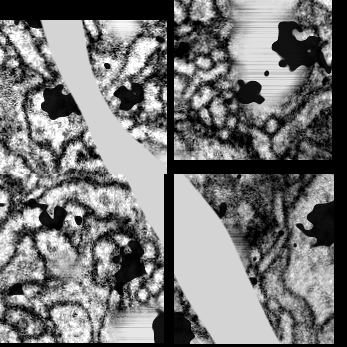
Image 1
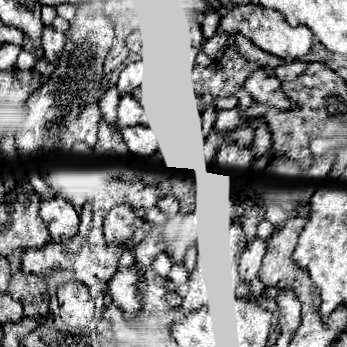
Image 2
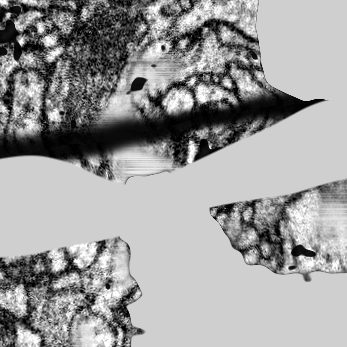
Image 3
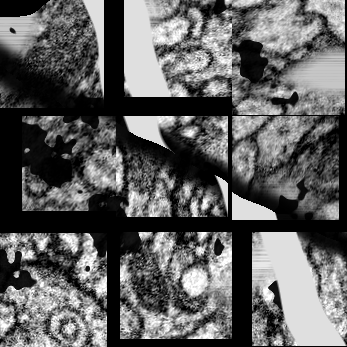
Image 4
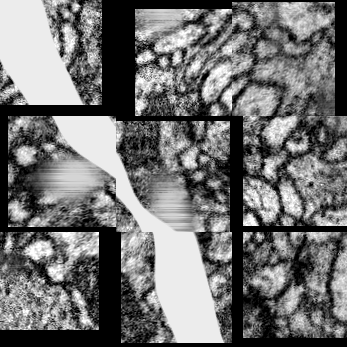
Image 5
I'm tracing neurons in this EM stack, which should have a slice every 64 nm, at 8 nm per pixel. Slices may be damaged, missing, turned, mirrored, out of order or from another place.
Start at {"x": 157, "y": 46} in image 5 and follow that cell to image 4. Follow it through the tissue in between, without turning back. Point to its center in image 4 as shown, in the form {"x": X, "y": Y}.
{"x": 167, "y": 34}

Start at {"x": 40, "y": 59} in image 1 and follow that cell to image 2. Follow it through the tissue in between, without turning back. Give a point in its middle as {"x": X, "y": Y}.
{"x": 19, "y": 4}

